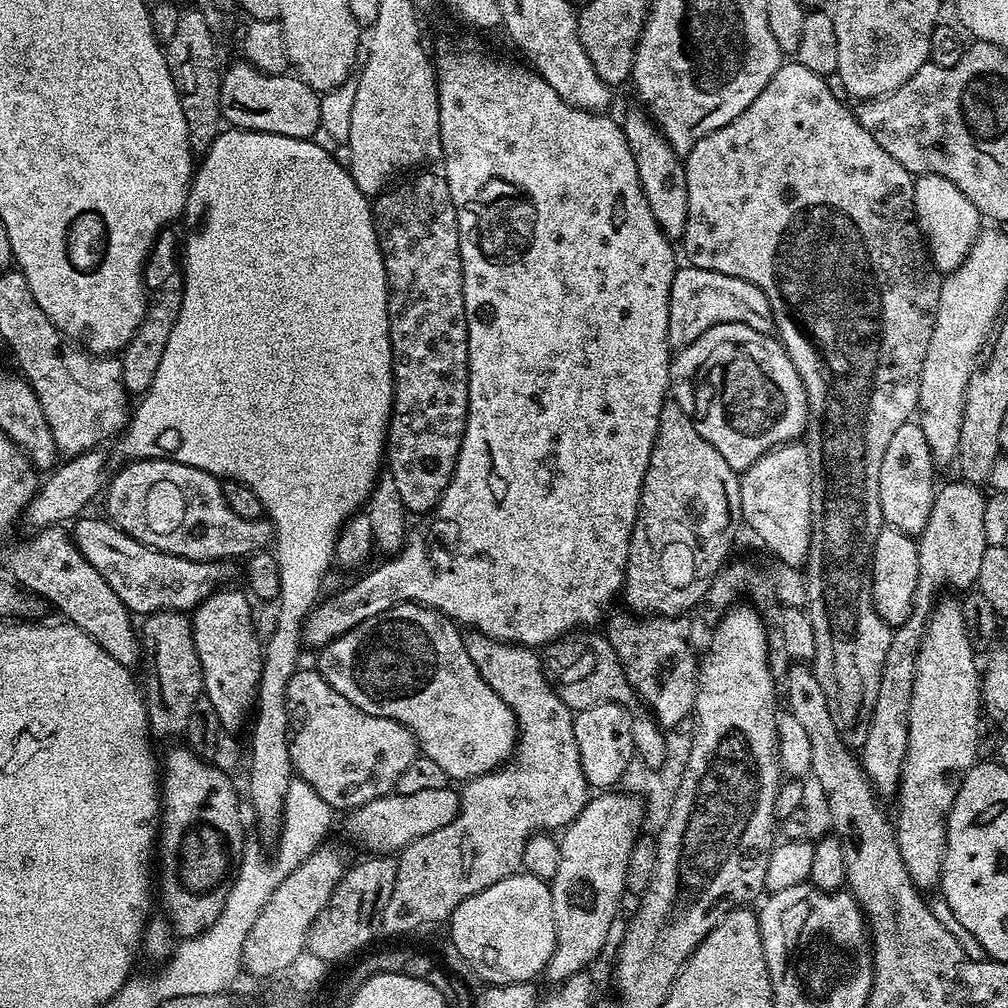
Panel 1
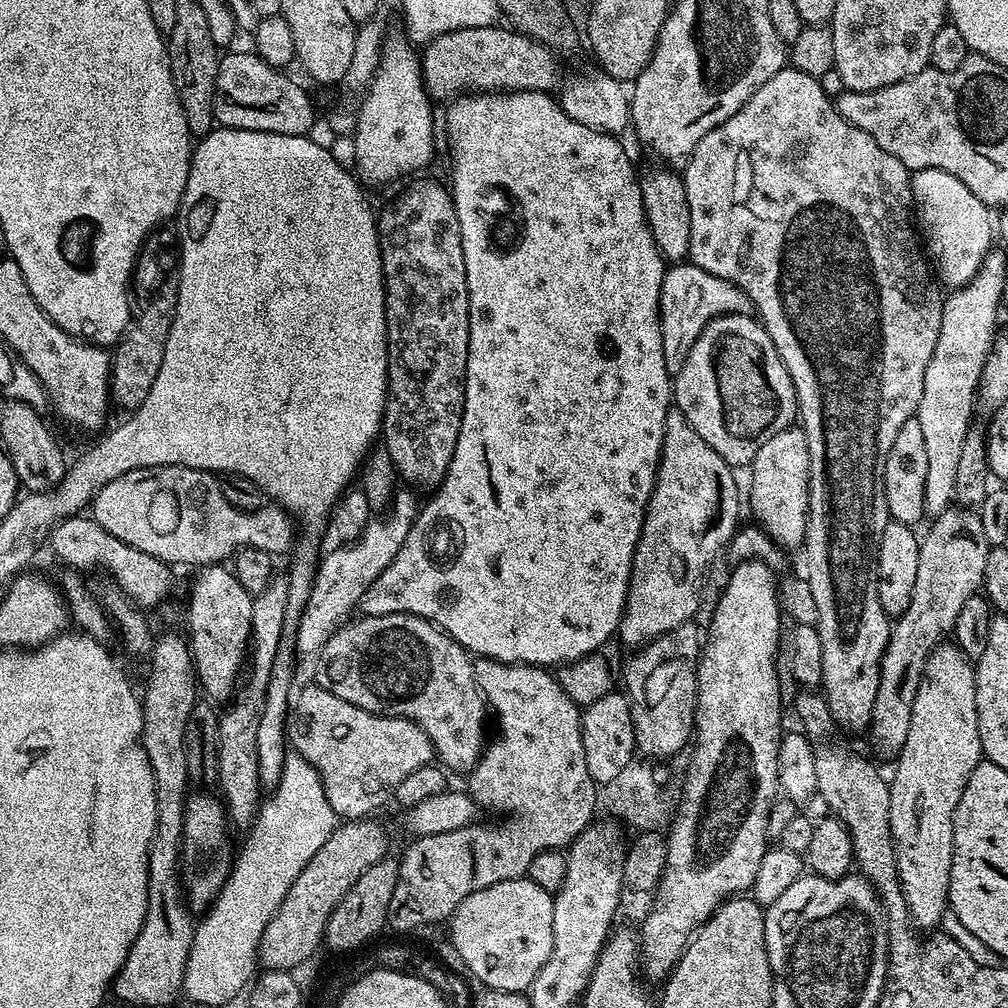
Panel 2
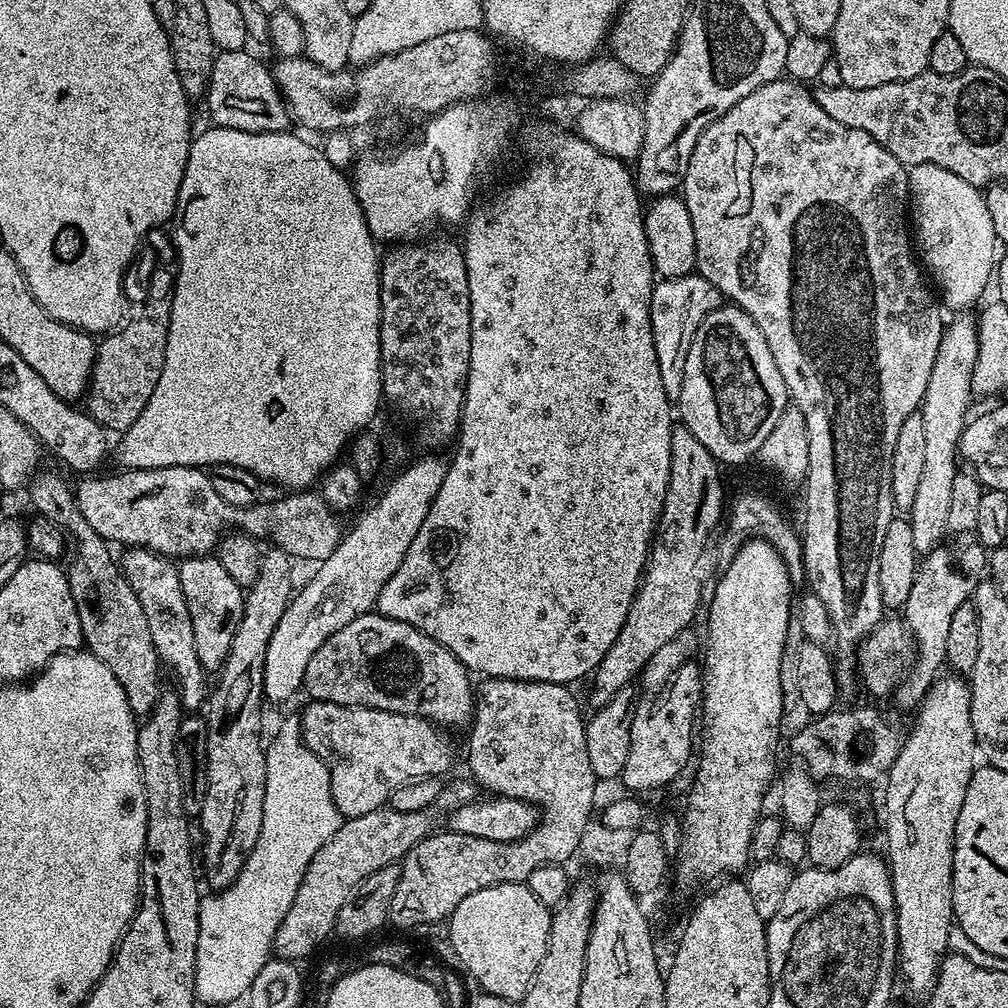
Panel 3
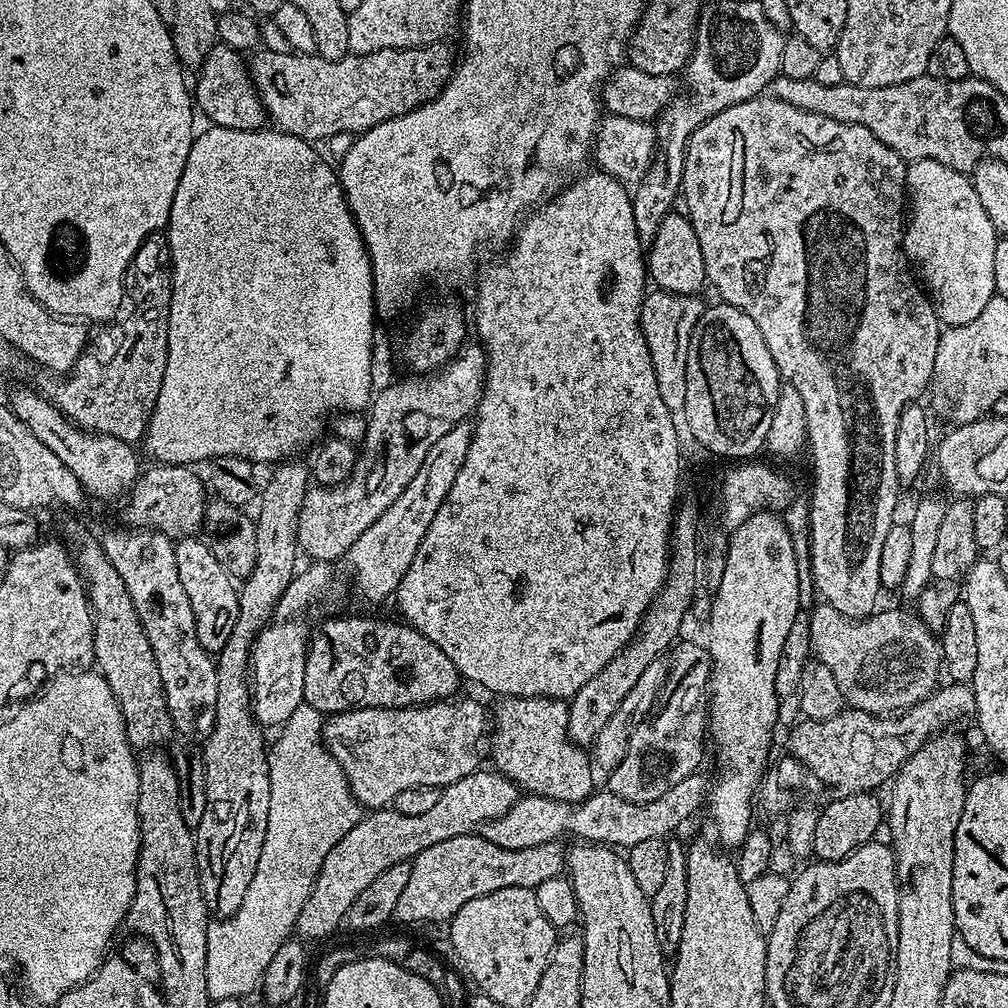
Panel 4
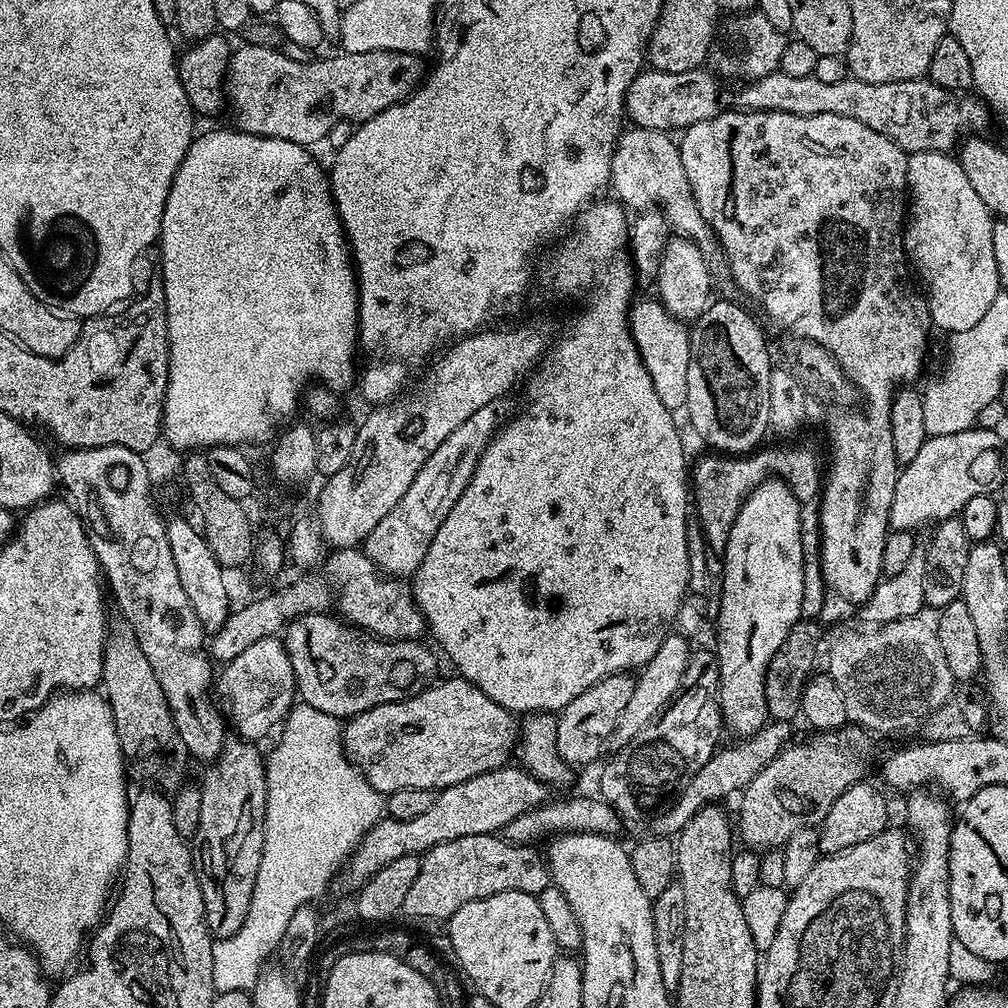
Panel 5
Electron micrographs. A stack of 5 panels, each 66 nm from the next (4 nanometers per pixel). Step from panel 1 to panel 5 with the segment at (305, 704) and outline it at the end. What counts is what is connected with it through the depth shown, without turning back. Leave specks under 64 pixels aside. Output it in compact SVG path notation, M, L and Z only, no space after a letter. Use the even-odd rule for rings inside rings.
M452 674L449 680L440 678L421 687L418 695L399 704L374 706L351 717L343 725L342 739L344 753L376 792L387 794L407 788L439 790L466 782L466 778L474 778L483 772L505 767L518 748L518 720L513 713L498 706L494 698L486 698L478 686L459 674Z

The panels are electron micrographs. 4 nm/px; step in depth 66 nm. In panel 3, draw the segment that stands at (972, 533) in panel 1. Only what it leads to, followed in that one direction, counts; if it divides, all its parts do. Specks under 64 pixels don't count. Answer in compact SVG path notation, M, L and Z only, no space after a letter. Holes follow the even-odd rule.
M979 542L956 544L953 548L937 548L919 561L910 598L906 598L902 619L912 631L914 666L900 680L894 693L894 701L902 711L911 713L919 709L924 696L932 689L946 664L946 641L950 621L958 606L973 599L977 584L986 572L986 550Z

